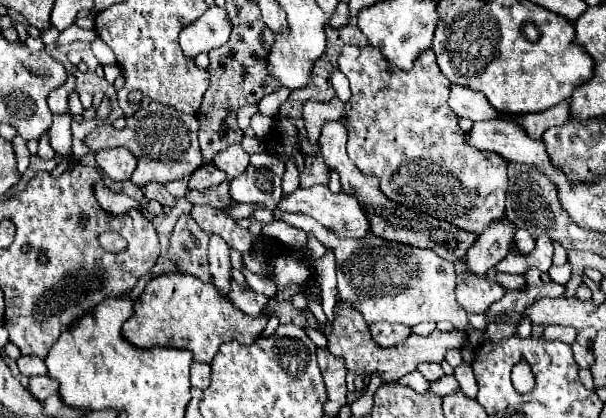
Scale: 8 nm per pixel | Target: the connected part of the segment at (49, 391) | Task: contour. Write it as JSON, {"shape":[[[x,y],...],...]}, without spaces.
{"shape":[[[43,374],[43,376],[33,376],[33,378],[29,380],[29,392],[31,392],[39,402],[43,402],[45,398],[57,394],[57,388],[59,388],[59,386],[57,386],[57,380],[49,378],[47,374]]]}

